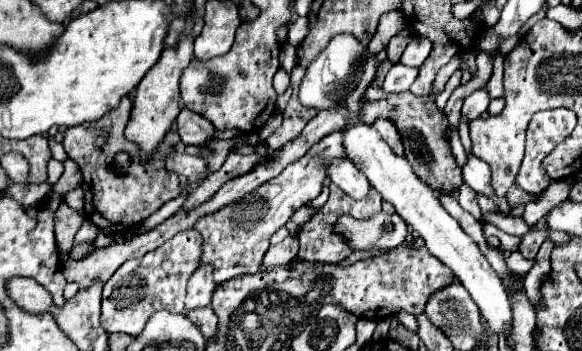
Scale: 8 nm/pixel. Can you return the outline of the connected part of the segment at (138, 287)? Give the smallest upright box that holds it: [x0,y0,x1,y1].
[101,229,201,335]

